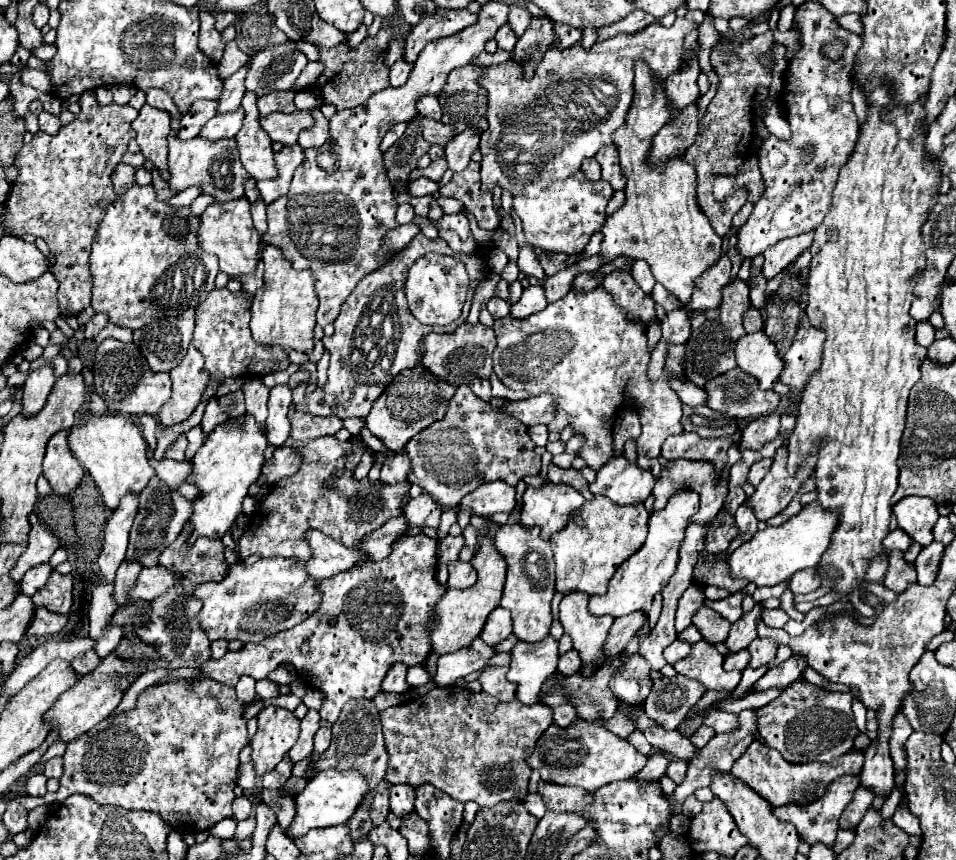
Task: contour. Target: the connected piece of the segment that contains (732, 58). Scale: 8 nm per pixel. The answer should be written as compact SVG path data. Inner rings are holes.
M768 30L768 32L754 36L752 40L746 40L742 44L736 42L736 46L734 46L736 52L732 52L732 54L726 54L722 48L714 48L712 58L710 58L710 62L718 74L716 96L708 104L706 114L700 120L700 130L698 130L692 146L686 150L684 160L692 162L692 166L696 168L698 202L718 236L726 236L730 232L732 218L746 204L746 196L744 196L744 188L742 188L740 192L736 192L736 196L730 196L726 200L726 204L716 204L716 200L712 200L712 180L716 178L716 174L736 174L736 168L750 154L756 86L760 86L760 84L770 86L770 82L772 82L770 70L764 68L756 58L758 58L758 54L770 54L772 44L774 44L772 30Z

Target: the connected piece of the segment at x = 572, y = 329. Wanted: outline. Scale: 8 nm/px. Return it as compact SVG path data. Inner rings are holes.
M602 286L590 292L570 290L564 298L548 304L548 308L528 318L512 318L512 316L496 318L494 332L498 338L498 346L494 350L492 362L500 382L512 390L526 390L532 396L550 392L556 402L556 414L554 414L554 420L548 424L548 432L562 432L566 426L572 426L574 434L584 436L586 442L578 450L578 456L586 462L588 468L598 472L612 458L614 414L622 408L634 408L639 414L642 431L636 440L637 463L644 470L650 470L650 461L660 456L660 448L664 440L670 434L682 432L682 422L680 422L682 402L678 394L672 390L670 378L678 378L682 382L686 380L684 376L686 344L670 344L666 364L664 364L664 374L656 382L648 380L646 372L648 372L652 348L648 348L646 328L642 322L628 320L626 312L618 304L614 304L612 294L606 292Z

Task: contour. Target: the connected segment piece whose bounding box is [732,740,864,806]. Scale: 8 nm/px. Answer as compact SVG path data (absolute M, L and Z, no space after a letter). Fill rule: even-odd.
M754 740L748 748L748 752L742 754L742 758L734 764L732 774L746 782L754 792L758 792L762 798L766 798L772 806L784 806L784 804L812 804L814 800L822 798L826 794L828 784L832 784L836 778L846 774L860 774L860 768L864 764L862 752L848 752L832 762L820 764L820 762L806 762L806 764L792 764L782 758L780 752L762 746L760 740Z

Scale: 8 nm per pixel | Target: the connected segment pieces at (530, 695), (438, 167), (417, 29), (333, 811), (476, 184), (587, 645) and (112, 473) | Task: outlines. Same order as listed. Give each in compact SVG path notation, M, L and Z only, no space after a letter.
M550 634L540 644L528 644L524 640L518 640L512 650L512 662L508 680L518 684L516 698L522 704L536 704L538 694L542 690L542 684L556 672L558 666L558 640L554 640Z
M440 158L440 160L434 160L428 168L424 168L424 170L420 170L420 168L416 168L410 174L410 180L408 183L412 182L414 178L424 177L428 178L428 180L432 180L432 182L438 182L440 178L442 178L442 174L448 170L448 164L446 164L446 158Z
M438 8L436 16L428 16L428 20L422 20L420 24L416 24L408 38L406 38L406 48L404 48L404 58L408 62L414 62L422 48L438 38L444 36L452 36L472 24L476 24L476 14L472 14L466 8Z
M328 768L328 770L314 774L308 780L304 792L300 792L296 796L296 816L288 830L290 838L302 836L304 832L308 832L312 828L328 828L328 826L344 824L344 820L352 818L356 808L360 804L364 804L364 800L368 798L368 790L370 790L370 786L368 786L364 774L360 774L360 772L340 772L336 768Z
M470 162L462 172L454 174L452 180L440 188L440 194L460 200L475 216L482 229L500 228L501 220L494 210L494 204L492 204L492 192L482 190L478 162Z
M570 592L562 598L560 602L560 622L564 626L564 632L570 634L572 642L574 642L574 650L580 652L582 660L586 662L584 668L584 676L592 676L592 662L596 656L600 656L600 648L604 646L606 634L612 626L614 620L608 620L608 616L602 616L600 620L596 620L590 612L588 612L588 594L584 592Z
M104 414L80 418L68 432L68 446L74 458L90 472L104 498L104 504L112 510L120 504L122 496L138 494L154 476L148 462L148 444L138 424L134 424L128 416Z

